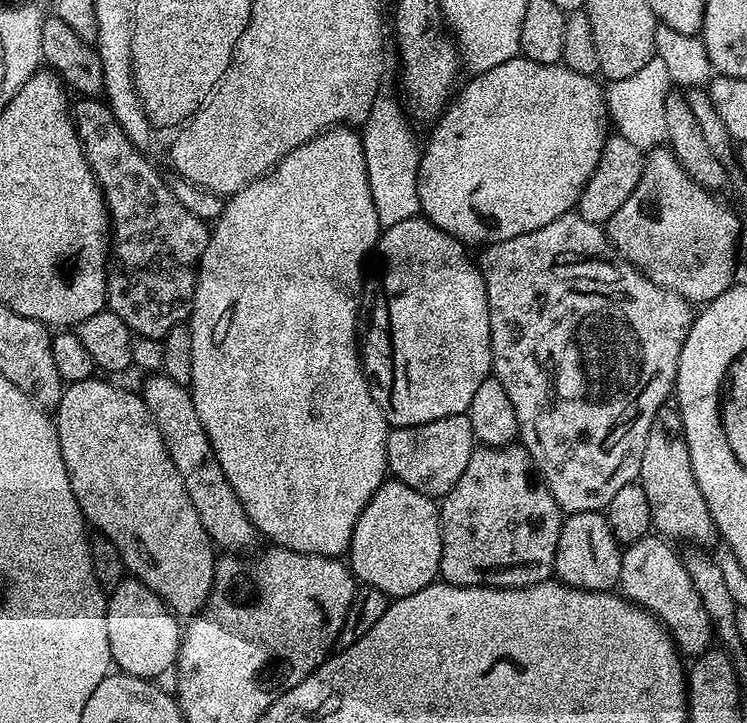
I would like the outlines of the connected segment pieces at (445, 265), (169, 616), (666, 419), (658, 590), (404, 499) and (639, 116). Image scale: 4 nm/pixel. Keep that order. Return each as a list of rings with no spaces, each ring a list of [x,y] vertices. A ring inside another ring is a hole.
[[[423,215],[414,218],[406,218],[406,222],[397,222],[394,226],[383,229],[380,238],[376,242],[374,256],[380,259],[380,273],[373,282],[372,297],[366,300],[366,320],[368,325],[362,328],[362,367],[368,378],[368,386],[372,389],[374,402],[382,410],[382,414],[388,419],[392,428],[405,428],[406,426],[418,426],[426,422],[434,422],[438,418],[450,418],[451,416],[465,415],[478,391],[478,386],[492,372],[492,339],[490,338],[490,314],[488,313],[488,291],[484,285],[484,276],[479,267],[468,257],[469,249],[461,241],[446,234],[438,226],[434,226]]]
[[[125,578],[108,596],[106,638],[110,638],[112,663],[123,675],[155,681],[163,672],[173,671],[180,654],[182,624],[150,586],[135,578]]]
[[[665,406],[658,410],[658,414],[654,414],[650,434],[646,434],[646,450],[642,450],[638,482],[650,498],[652,523],[657,533],[673,541],[688,540],[684,542],[692,546],[708,546],[712,539],[717,539],[710,506],[706,506],[706,498],[694,478],[694,466],[690,462],[690,450],[684,437],[679,407]]]
[[[660,534],[646,535],[638,542],[627,545],[620,558],[618,588],[624,599],[643,608],[649,616],[656,617],[668,629],[672,641],[685,657],[688,655],[688,658],[695,658],[713,647],[712,619],[698,598],[698,590],[694,590],[694,582],[690,582],[690,574],[686,574],[681,553],[675,552],[671,546]]]
[[[395,478],[385,479],[360,512],[346,553],[352,575],[361,585],[377,588],[389,598],[409,596],[440,576],[442,534],[437,501],[418,494]]]
[[[653,56],[638,74],[630,78],[618,78],[603,89],[602,95],[608,107],[611,127],[622,138],[634,142],[641,150],[659,148],[667,141],[666,134],[666,98],[673,91],[674,83],[662,58]],[[608,87],[608,88],[607,88]]]

